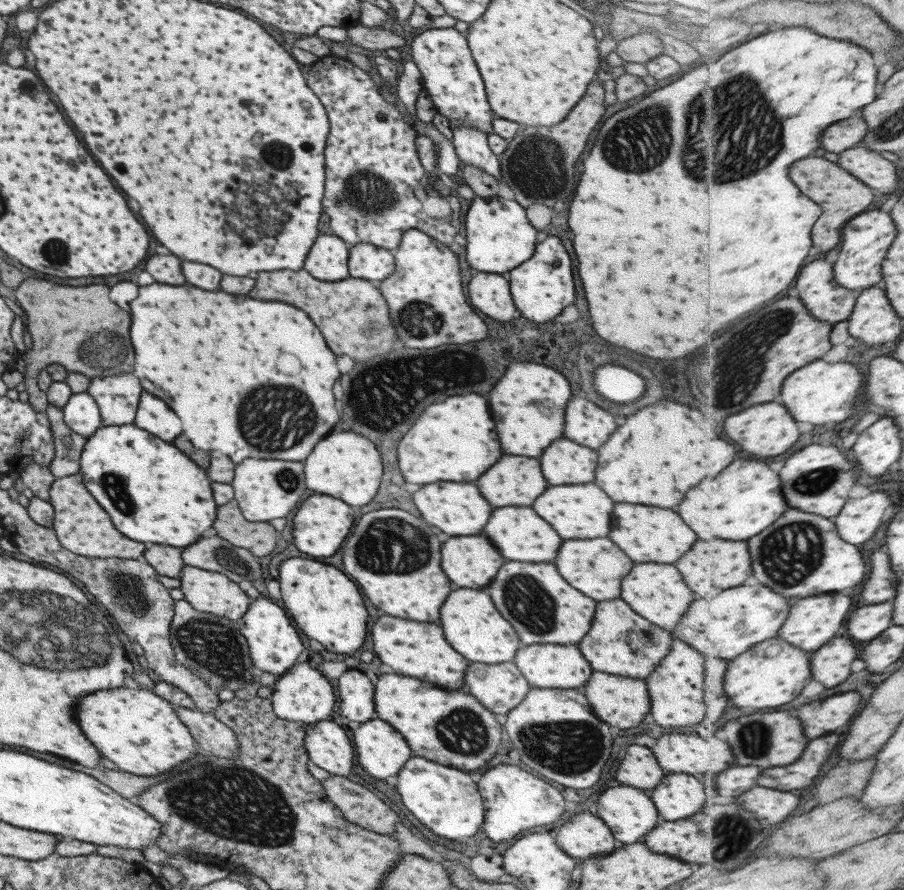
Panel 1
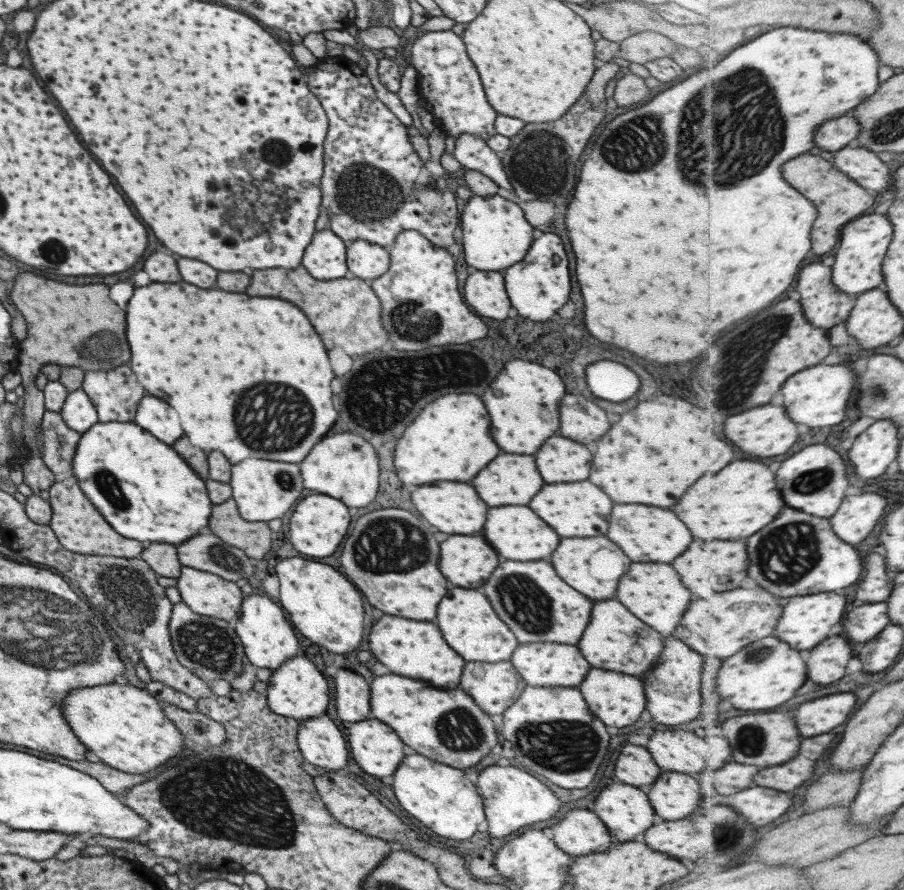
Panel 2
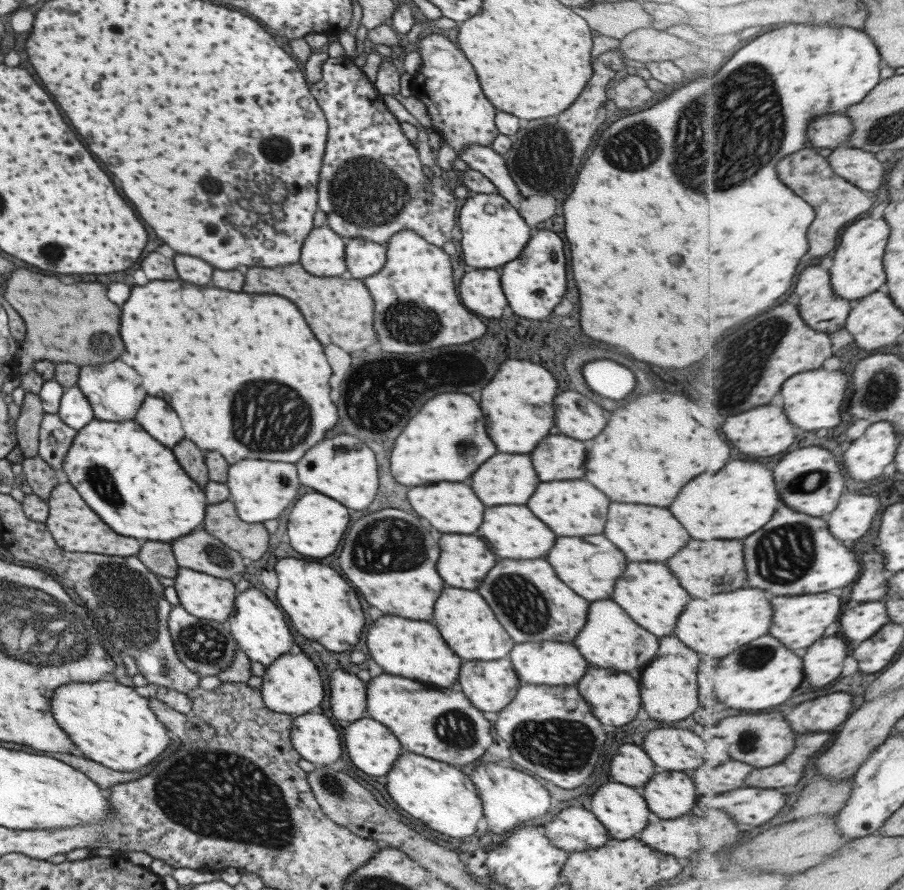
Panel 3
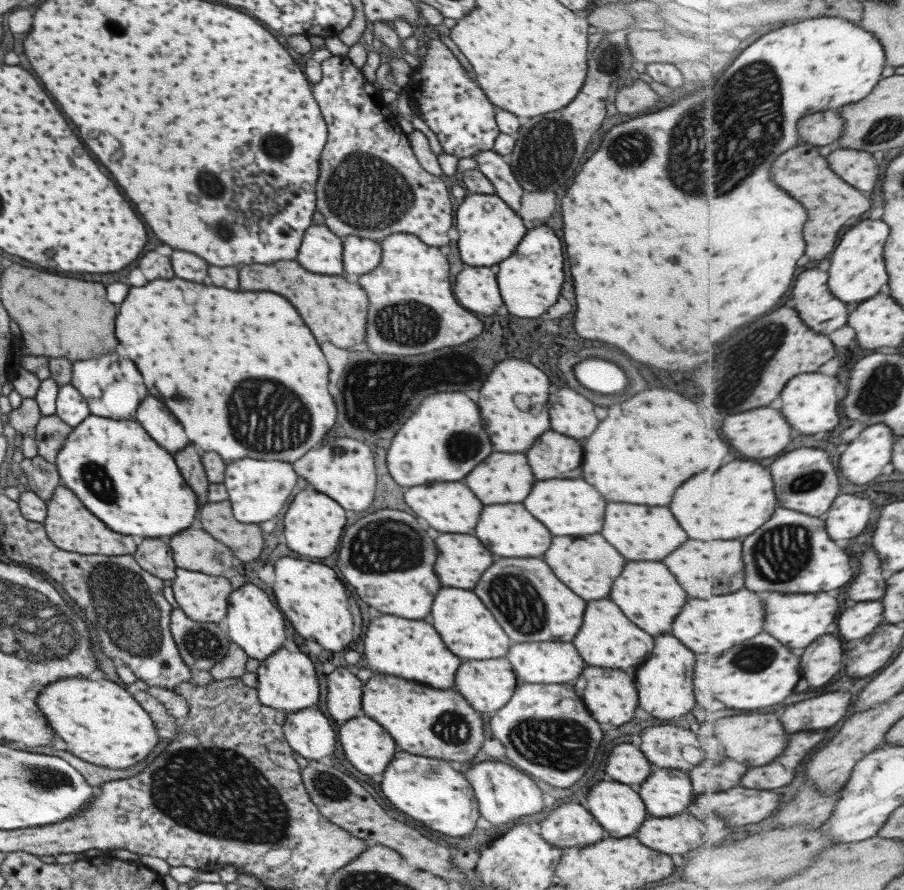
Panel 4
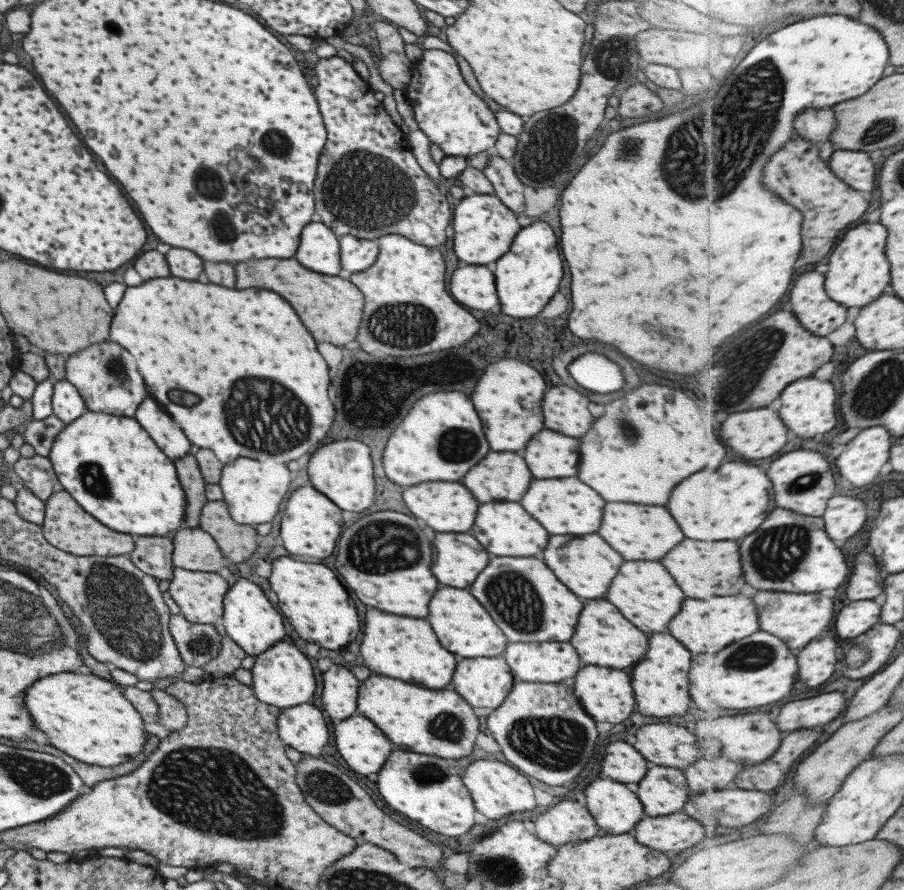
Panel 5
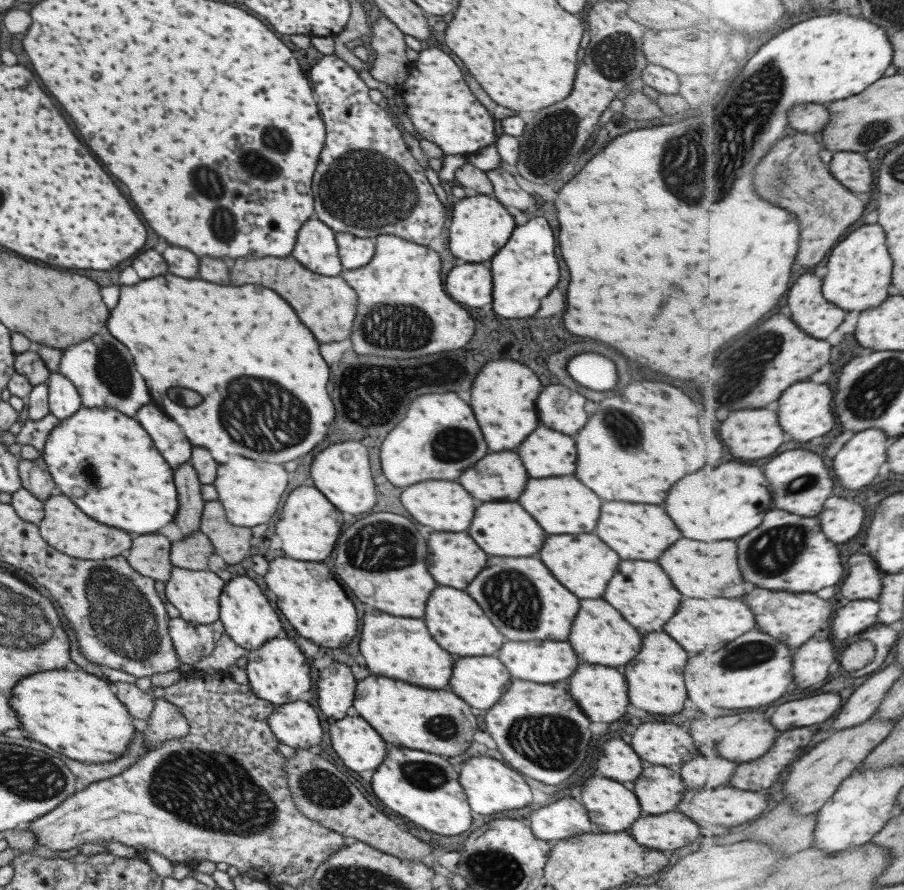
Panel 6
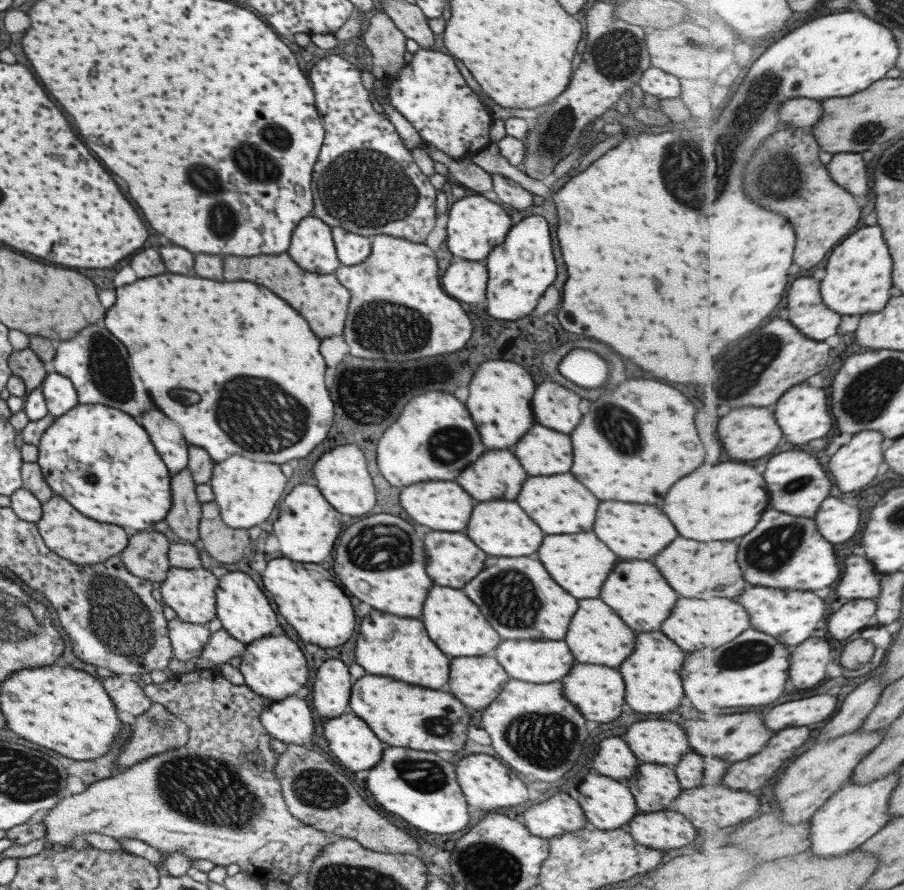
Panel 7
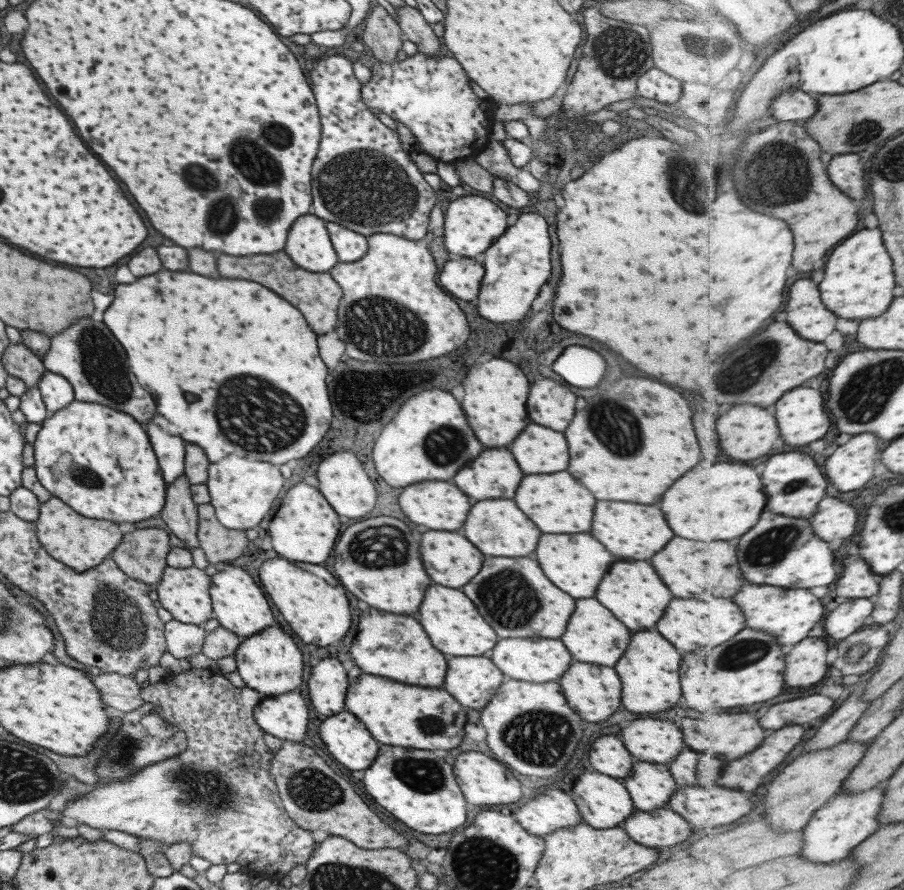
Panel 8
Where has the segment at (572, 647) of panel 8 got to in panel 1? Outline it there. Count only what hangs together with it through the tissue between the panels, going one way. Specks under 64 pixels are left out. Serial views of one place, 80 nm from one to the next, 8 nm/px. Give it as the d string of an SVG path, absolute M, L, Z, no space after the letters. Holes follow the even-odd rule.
M615 598L609 602L597 602L591 628L577 646L583 658L597 672L607 672L627 678L647 678L653 672L653 668L661 662L661 658L667 654L669 644L671 644L671 634L667 630L649 624L645 618L637 616L623 600L619 602Z

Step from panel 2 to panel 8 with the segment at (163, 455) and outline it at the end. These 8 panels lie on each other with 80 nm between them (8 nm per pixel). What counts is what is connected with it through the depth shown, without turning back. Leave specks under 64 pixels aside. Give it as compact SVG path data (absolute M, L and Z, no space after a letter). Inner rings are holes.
M72 400L41 422L41 429L32 442L35 476L53 497L85 518L111 520L116 524L151 518L163 508L166 484L143 427L128 414L108 406Z

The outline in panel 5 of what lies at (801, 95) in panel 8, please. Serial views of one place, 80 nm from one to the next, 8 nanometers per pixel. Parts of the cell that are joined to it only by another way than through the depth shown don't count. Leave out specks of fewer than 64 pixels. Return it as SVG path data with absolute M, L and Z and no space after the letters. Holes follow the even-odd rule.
M805 110L801 118L797 118L797 134L801 134L807 140L817 142L827 142L836 132L838 127L837 118L833 110Z

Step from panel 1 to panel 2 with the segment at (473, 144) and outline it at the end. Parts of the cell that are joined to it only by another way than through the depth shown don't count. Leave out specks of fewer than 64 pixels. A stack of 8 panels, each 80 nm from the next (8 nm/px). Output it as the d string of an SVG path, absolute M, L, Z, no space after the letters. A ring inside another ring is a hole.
M458 134L454 138L454 149L451 153L462 167L480 172L499 188L512 191L508 175L500 162L500 155L493 152L482 138L472 134Z

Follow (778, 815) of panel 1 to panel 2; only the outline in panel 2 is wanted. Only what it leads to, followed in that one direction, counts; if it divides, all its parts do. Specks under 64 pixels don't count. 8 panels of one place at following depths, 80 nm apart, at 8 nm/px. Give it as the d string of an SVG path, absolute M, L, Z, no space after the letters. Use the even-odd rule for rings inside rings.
M749 788L733 796L707 796L701 800L703 806L719 806L727 804L733 806L741 816L749 818L749 822L757 826L767 826L775 820L779 820L783 814L787 815L787 810L793 806L793 796L779 792L779 790L769 790L769 788Z

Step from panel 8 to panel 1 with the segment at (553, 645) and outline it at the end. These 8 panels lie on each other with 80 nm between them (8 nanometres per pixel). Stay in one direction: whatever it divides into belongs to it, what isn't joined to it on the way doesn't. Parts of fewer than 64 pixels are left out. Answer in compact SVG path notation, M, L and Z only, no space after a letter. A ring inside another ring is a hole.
M553 644L521 645L511 660L523 678L535 688L579 688L591 676L589 664L583 660L575 646L553 646Z

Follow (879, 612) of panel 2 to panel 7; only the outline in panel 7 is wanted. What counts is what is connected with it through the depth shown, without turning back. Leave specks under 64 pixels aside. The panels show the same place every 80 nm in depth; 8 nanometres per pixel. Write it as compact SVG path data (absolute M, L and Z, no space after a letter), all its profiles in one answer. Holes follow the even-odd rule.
M856 599L845 604L831 616L829 632L837 640L845 640L865 629L865 626L876 625L878 604L875 602L876 599Z

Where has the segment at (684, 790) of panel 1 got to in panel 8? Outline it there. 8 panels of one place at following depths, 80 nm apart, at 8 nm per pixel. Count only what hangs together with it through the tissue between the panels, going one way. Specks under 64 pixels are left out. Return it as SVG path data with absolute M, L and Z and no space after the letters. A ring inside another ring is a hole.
M649 762L633 764L633 774L623 780L623 786L627 788L633 808L637 810L663 808L677 788L669 776L667 764Z

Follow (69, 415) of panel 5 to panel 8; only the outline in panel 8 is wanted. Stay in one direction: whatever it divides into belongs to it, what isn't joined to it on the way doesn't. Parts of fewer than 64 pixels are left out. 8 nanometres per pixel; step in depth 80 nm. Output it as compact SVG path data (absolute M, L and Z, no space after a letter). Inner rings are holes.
M45 370L36 386L49 414L74 400L74 390L71 385L58 374Z

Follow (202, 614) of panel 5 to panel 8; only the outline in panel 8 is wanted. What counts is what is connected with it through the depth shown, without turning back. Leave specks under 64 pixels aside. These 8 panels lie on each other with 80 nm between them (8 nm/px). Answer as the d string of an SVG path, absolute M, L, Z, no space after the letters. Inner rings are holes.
M166 566L163 569L157 588L154 591L154 600L171 614L172 619L184 622L187 624L194 624L202 626L209 616L211 616L212 606L209 596L209 582L210 576L205 574L203 569L193 567L189 568L171 568Z

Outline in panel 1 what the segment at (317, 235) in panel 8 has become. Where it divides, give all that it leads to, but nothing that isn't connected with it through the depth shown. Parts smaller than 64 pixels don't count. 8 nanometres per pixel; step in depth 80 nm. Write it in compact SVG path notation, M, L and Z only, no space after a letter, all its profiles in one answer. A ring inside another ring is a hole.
M319 233L305 258L303 270L323 282L347 278L348 249L346 242L332 233Z

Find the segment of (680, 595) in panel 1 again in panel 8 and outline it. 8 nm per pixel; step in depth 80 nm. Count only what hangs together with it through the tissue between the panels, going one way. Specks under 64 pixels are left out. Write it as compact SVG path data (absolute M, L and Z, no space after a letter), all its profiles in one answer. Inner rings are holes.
M615 562L603 580L599 582L595 590L595 598L617 618L621 620L629 630L637 632L643 628L655 626L655 622L663 616L665 606L673 598L665 584L657 578L655 570L649 566L649 562Z

